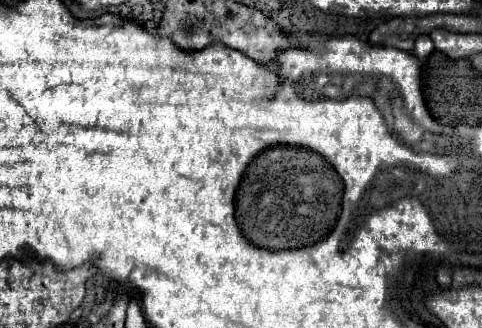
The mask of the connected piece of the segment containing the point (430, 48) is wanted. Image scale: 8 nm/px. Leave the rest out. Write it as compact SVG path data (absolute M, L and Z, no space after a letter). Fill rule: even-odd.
M428 35L418 36L416 40L416 46L414 46L414 54L416 58L424 60L426 56L429 56L434 51L434 44Z

